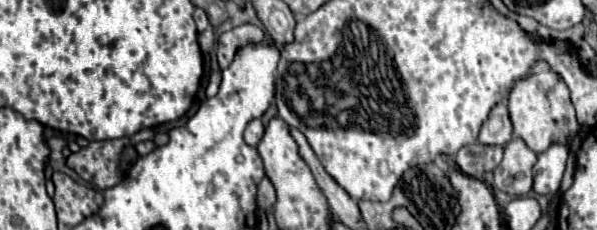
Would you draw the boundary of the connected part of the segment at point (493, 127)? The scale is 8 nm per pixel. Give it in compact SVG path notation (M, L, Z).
M497 103L491 109L487 121L481 127L479 141L483 145L499 145L499 147L505 147L505 143L511 137L513 137L513 127L511 127L511 121L509 121L509 111L507 111L505 103Z

